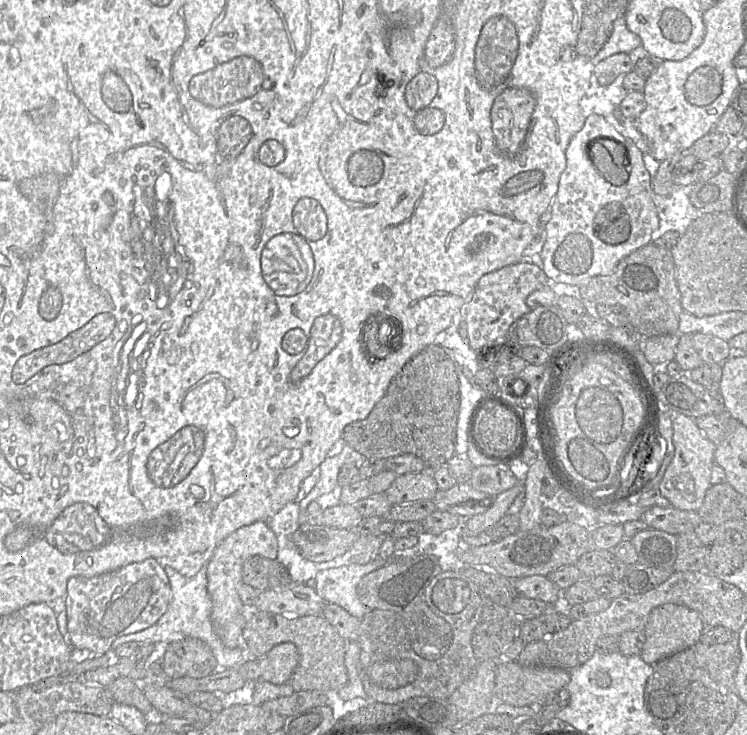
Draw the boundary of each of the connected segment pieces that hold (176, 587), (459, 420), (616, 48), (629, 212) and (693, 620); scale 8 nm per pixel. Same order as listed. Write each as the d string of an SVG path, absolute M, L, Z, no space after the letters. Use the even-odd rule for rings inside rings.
M167 564L163 565L163 569L171 587L171 599L167 610L152 626L118 637L111 644L110 652L114 654L115 649L126 642L168 644L185 637L193 637L202 640L210 647L218 668L230 668L240 665L247 658L246 649L243 646L233 649L227 648L213 628L211 622L212 603L207 590L206 565L193 577L183 576Z
M431 343L409 360L396 374L385 395L365 419L350 423L344 428L342 440L331 448L328 457L339 453L343 445L349 445L365 459L388 459L413 454L423 459L428 469L447 466L447 462L455 455L457 430L467 434L470 417L483 393L485 391L471 385L451 349Z
M623 15L614 21L613 31L609 40L591 60L595 65L605 58L617 53L628 54L641 45L641 38L627 28L626 19Z
M598 114L587 116L583 128L571 139L566 149L566 167L560 176L558 189L551 203L551 216L545 226L545 231L546 238L540 253L543 262L542 269L550 280L572 285L580 285L593 276L611 274L622 259L652 243L655 236L661 232L661 222L653 202L652 176L645 165L643 153L631 139L620 134L606 117Z
M677 604L659 606L650 613L644 627L646 640L640 657L653 666L662 659L698 643L705 627L704 621L694 610Z

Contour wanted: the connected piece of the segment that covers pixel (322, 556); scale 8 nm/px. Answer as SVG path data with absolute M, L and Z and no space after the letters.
M305 523L293 533L292 541L305 559L320 563L345 554L359 536L355 529Z

